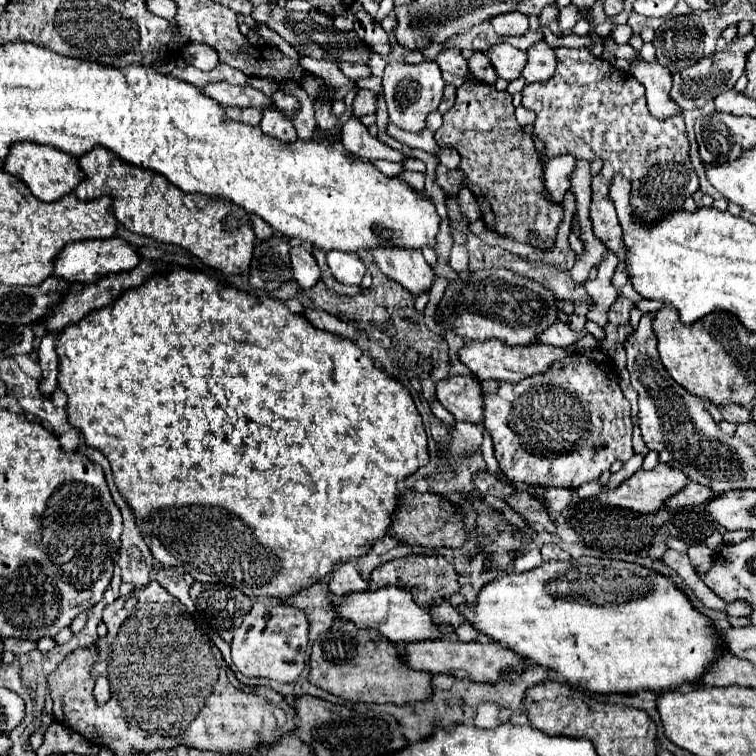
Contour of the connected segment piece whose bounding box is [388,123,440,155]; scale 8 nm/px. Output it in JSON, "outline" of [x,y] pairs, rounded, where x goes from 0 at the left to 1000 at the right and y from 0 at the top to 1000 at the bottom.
{"outline":[[[513,163],[513,179],[519,179],[521,184],[526,184],[529,189],[540,192],[540,194],[550,194],[550,197],[558,197],[558,200],[566,200],[571,205],[582,202],[582,194],[577,192],[574,187],[574,176],[569,171],[558,171],[553,176],[537,176],[526,168],[521,168],[519,163]]]}

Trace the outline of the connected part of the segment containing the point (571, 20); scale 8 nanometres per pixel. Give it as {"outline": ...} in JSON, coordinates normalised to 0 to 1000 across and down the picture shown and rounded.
{"outline":[[[749,7],[749,9],[741,15],[741,22],[738,22],[738,36],[741,36],[741,41],[743,41],[746,46],[754,44],[757,36],[762,33],[762,28],[772,21],[770,13],[758,7]]]}

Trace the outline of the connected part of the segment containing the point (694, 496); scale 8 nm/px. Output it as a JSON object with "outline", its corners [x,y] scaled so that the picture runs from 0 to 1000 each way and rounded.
{"outline":[[[913,639],[899,652],[886,657],[881,671],[894,673],[894,671],[907,671],[907,668],[929,668],[929,665],[937,665],[942,657],[947,657],[947,652],[942,652],[939,647],[931,647],[931,642]]]}

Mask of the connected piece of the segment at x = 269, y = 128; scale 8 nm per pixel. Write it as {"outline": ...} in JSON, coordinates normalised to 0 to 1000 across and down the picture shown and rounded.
{"outline":[[[352,144],[352,147],[347,147],[344,168],[347,168],[347,173],[352,179],[360,179],[360,181],[373,184],[373,187],[392,187],[394,184],[386,160],[370,144]]]}

